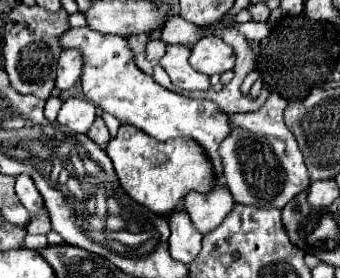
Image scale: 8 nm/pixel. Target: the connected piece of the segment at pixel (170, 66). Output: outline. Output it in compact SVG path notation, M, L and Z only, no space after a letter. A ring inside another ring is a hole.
M172 44L168 46L160 64L178 90L210 90L210 80L204 74L192 70L192 66L188 64L188 56L190 48Z

